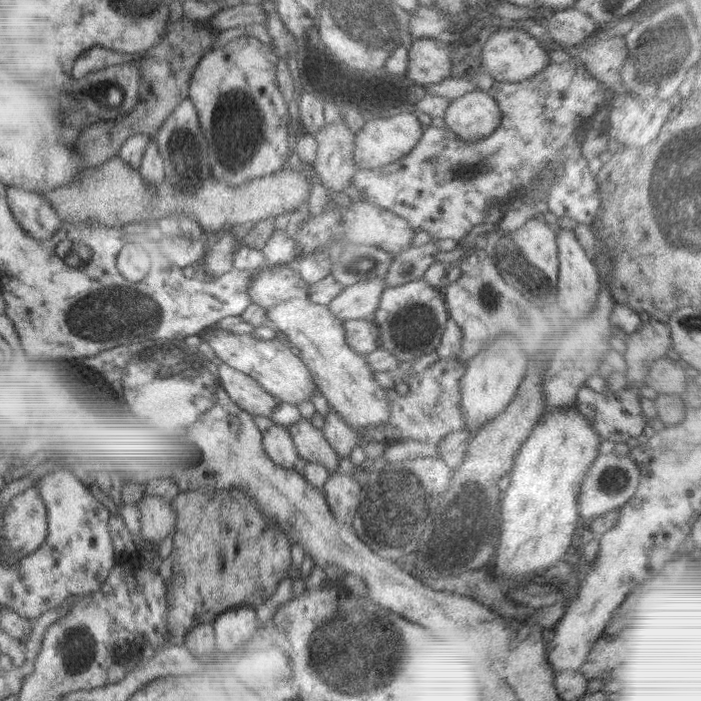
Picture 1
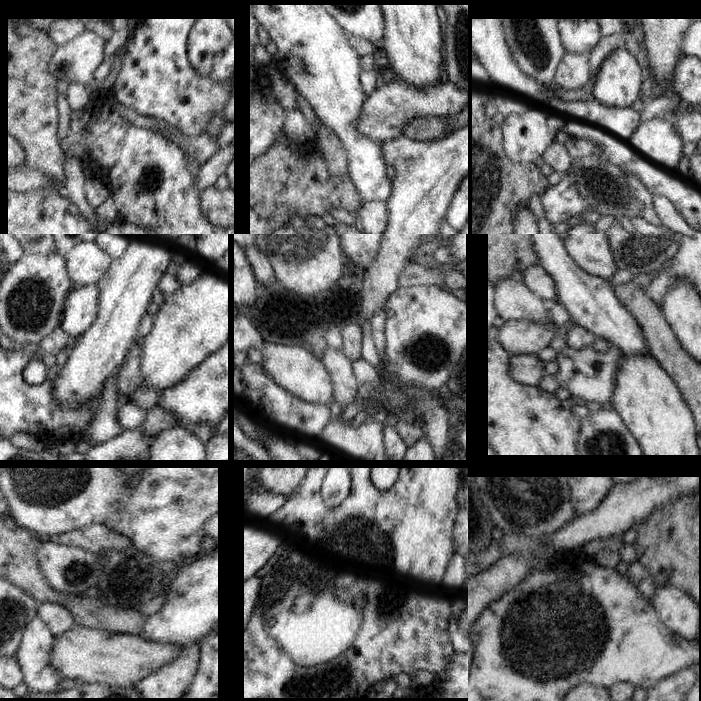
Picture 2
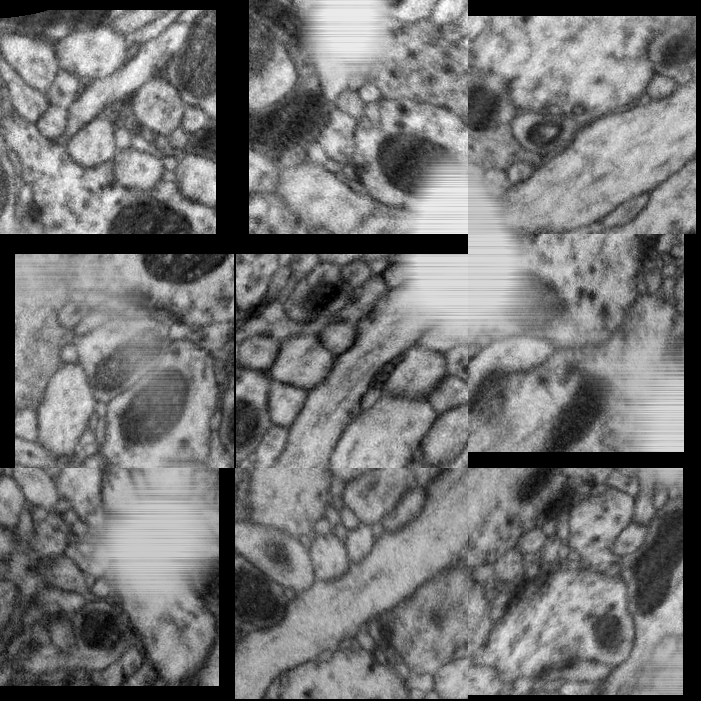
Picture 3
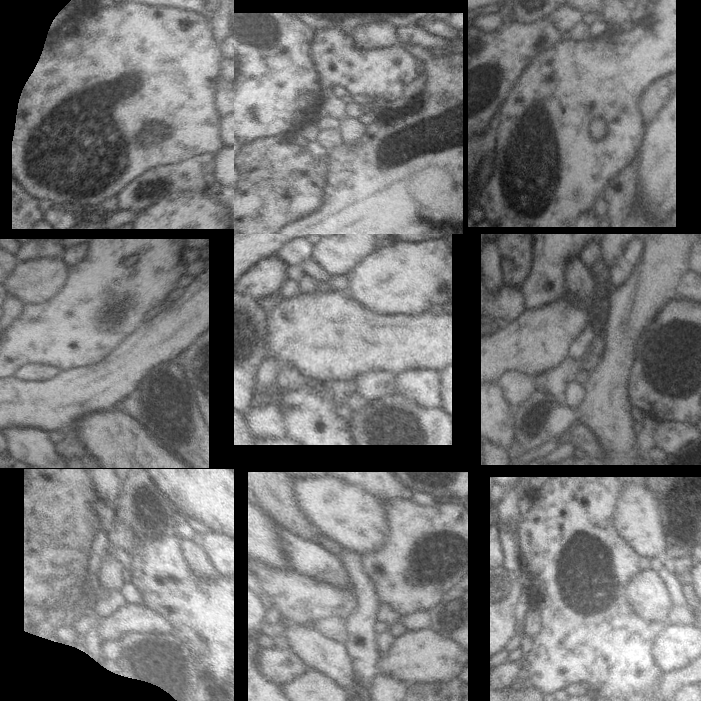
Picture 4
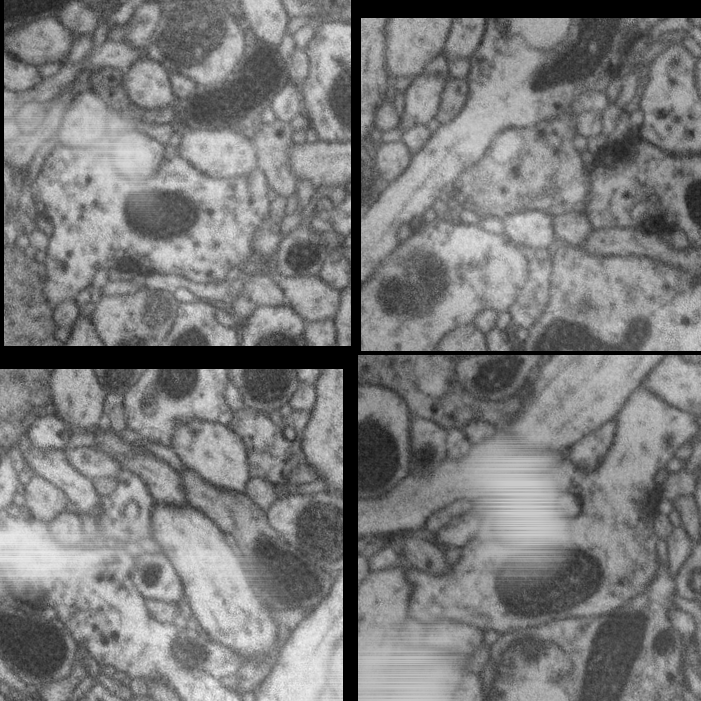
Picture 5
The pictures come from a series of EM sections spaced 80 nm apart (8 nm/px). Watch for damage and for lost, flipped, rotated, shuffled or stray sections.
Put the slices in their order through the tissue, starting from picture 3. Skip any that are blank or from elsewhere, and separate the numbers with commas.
3, 4, 5, 1, 2

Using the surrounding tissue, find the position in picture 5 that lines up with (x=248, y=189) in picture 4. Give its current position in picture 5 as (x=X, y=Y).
(x=521, y=199)

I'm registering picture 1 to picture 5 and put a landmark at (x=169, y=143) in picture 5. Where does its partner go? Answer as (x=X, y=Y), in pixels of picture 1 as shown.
(x=435, y=114)

